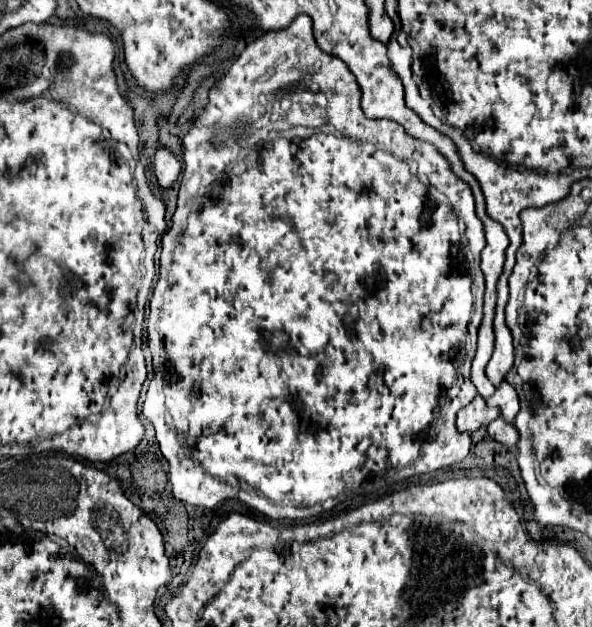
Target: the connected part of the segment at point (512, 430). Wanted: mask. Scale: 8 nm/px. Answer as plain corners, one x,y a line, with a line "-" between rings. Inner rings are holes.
502,417
494,419
490,425
488,425
488,435
498,441
498,443
504,443
508,447
514,447
516,441
518,441
518,431
512,423
506,423

